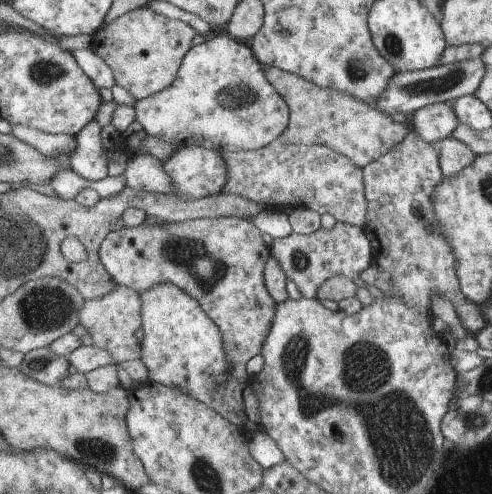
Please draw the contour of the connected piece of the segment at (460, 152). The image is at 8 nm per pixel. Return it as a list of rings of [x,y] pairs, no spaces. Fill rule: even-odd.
[[[452,137],[444,138],[437,143],[440,150],[440,169],[443,169],[445,178],[453,178],[467,168],[476,155],[474,150]]]

